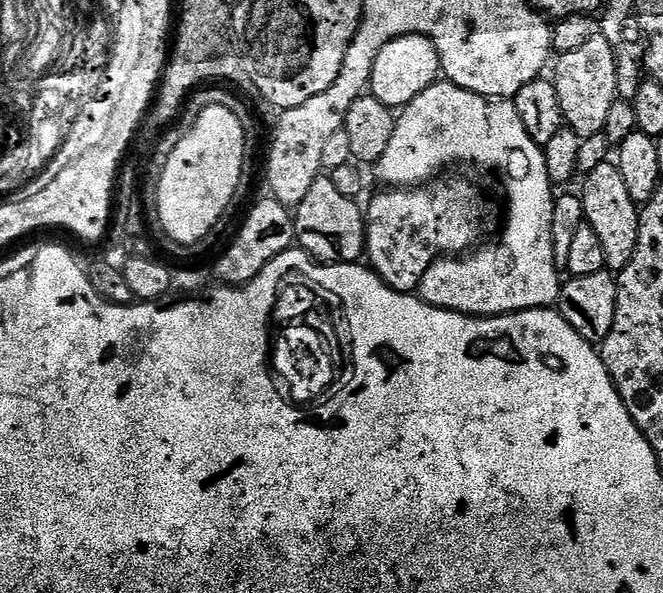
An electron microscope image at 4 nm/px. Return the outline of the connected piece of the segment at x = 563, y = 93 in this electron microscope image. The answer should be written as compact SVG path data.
M597 38L586 42L579 50L560 56L555 61L556 76L554 83L557 88L558 100L561 102L564 123L574 130L581 140L598 136L606 126L606 113L612 105L608 101L608 51L610 42Z

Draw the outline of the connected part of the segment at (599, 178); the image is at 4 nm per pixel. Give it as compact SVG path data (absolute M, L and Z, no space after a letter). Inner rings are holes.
M605 162L598 170L587 173L588 185L582 191L584 202L584 219L598 234L602 241L602 250L606 252L606 265L613 273L619 274L634 258L638 246L638 230L640 229L640 214L638 205L626 191L626 181L622 179L620 169L615 163Z

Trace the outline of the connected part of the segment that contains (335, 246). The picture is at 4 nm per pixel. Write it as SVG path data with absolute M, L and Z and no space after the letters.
M321 178L310 186L306 198L294 209L296 244L321 264L354 264L365 255L366 216L356 200L339 193L331 178Z

